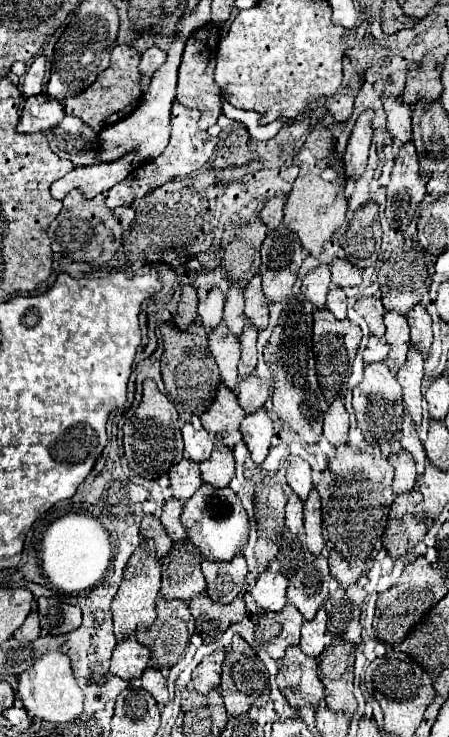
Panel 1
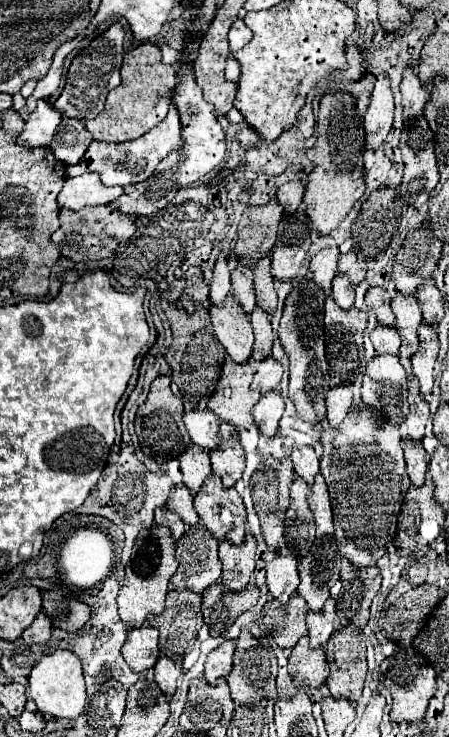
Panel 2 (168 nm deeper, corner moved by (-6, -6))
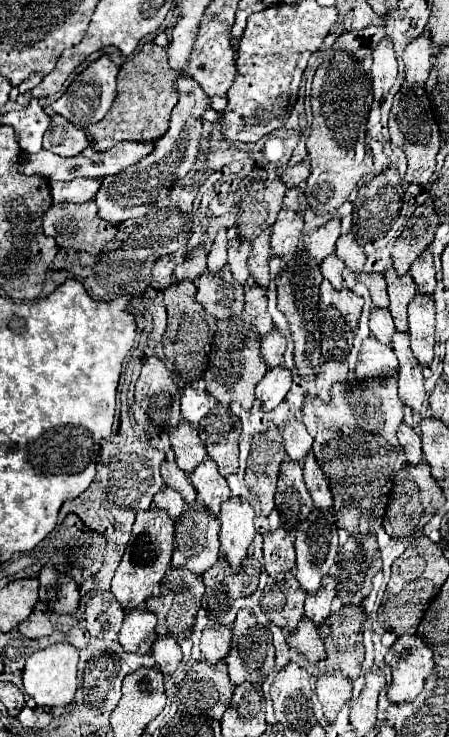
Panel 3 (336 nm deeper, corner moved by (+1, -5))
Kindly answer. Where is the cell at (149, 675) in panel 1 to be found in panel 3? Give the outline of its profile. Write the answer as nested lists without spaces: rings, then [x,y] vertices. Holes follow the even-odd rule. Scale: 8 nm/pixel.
[[[159,636],[153,644],[153,656],[157,660],[157,668],[163,674],[173,674],[183,658],[181,648],[173,636]]]

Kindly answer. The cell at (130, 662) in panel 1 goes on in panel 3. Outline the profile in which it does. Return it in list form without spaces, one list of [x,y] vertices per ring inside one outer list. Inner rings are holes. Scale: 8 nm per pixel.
[[[133,608],[125,612],[125,620],[119,632],[119,642],[123,650],[137,654],[151,652],[151,646],[157,638],[155,624],[157,624],[157,616],[145,608]]]

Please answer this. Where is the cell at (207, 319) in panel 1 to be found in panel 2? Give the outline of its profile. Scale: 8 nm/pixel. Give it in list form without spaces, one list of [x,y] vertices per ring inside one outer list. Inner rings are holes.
[[[220,257],[214,267],[212,283],[210,283],[210,303],[214,307],[222,307],[230,293],[230,271],[226,267],[226,259]]]

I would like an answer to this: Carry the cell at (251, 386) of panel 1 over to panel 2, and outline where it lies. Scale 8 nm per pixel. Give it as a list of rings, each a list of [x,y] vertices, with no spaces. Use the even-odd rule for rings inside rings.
[[[266,357],[262,363],[258,363],[258,369],[252,379],[252,389],[260,389],[260,393],[270,393],[274,389],[280,389],[280,379],[282,379],[282,365],[276,363],[272,357]]]

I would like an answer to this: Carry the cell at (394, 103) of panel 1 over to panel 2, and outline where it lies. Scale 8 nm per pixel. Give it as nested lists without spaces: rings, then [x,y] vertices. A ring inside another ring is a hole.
[[[408,67],[404,71],[404,79],[400,83],[400,93],[402,93],[402,109],[404,115],[408,117],[418,117],[422,115],[422,109],[428,101],[428,87],[422,85],[422,81],[416,77],[414,69]]]

